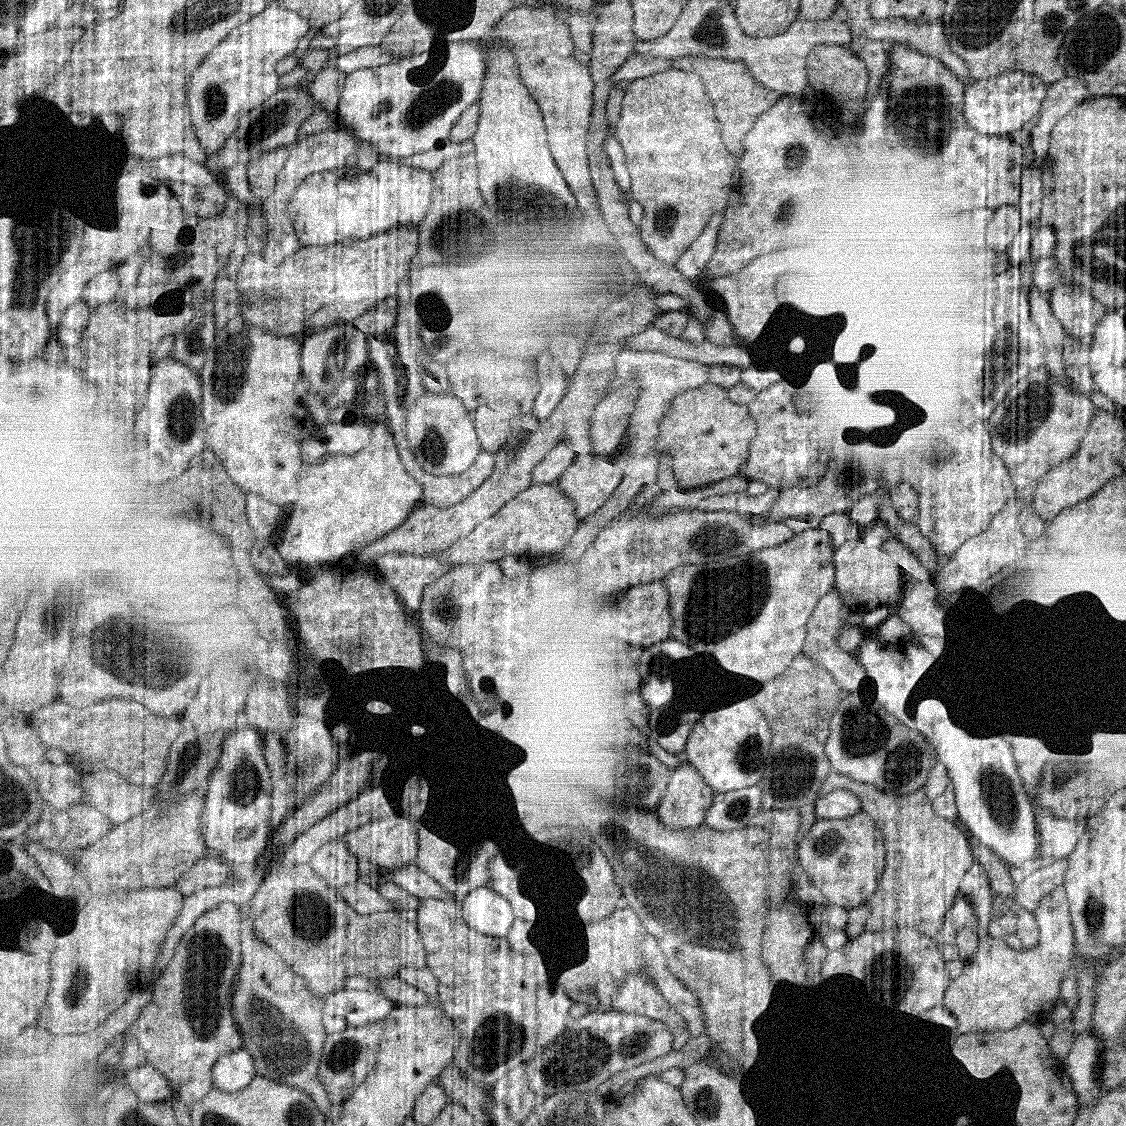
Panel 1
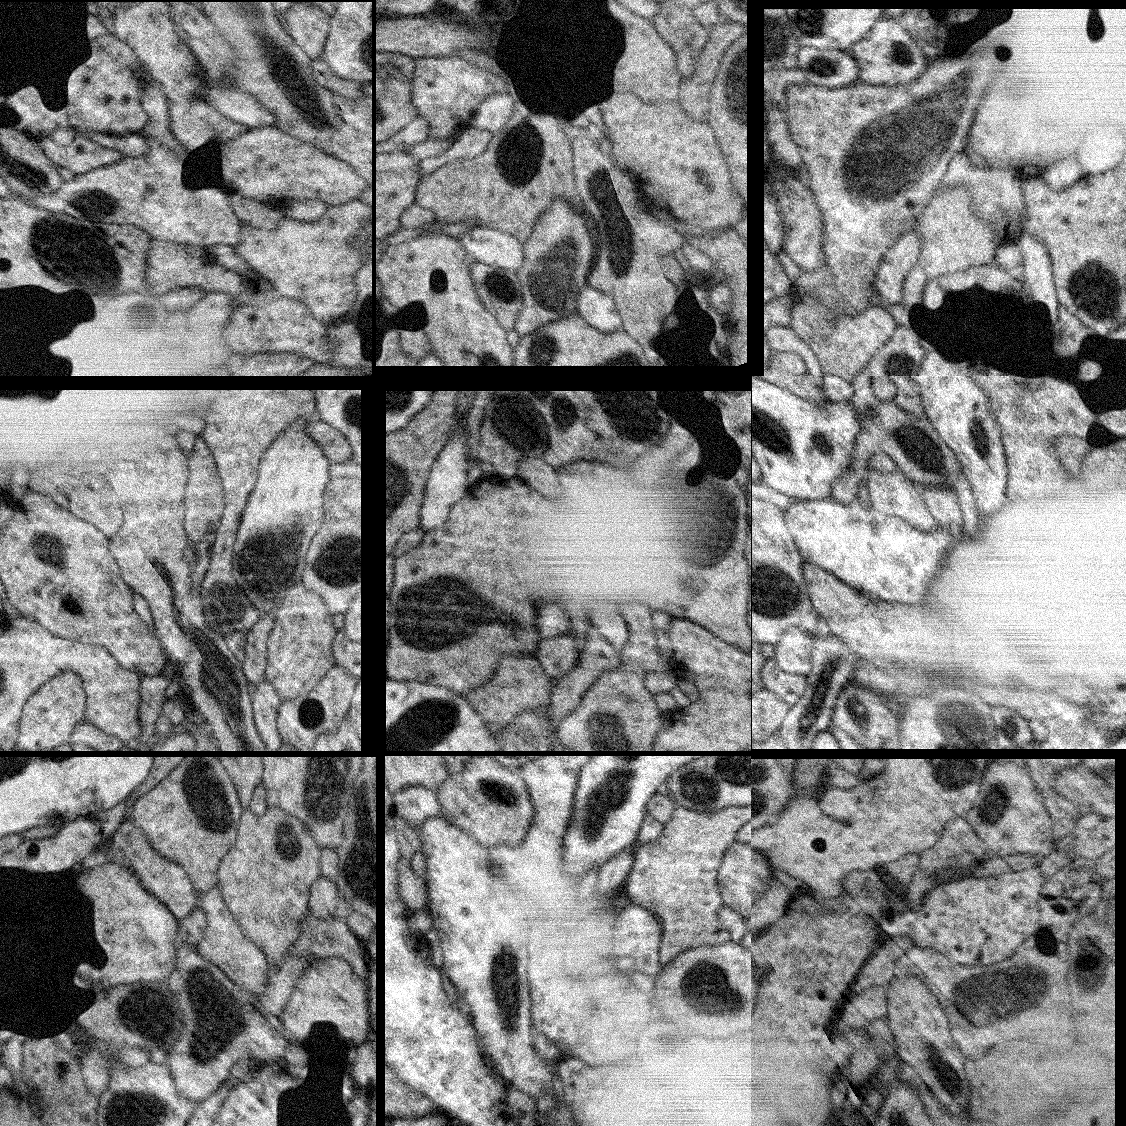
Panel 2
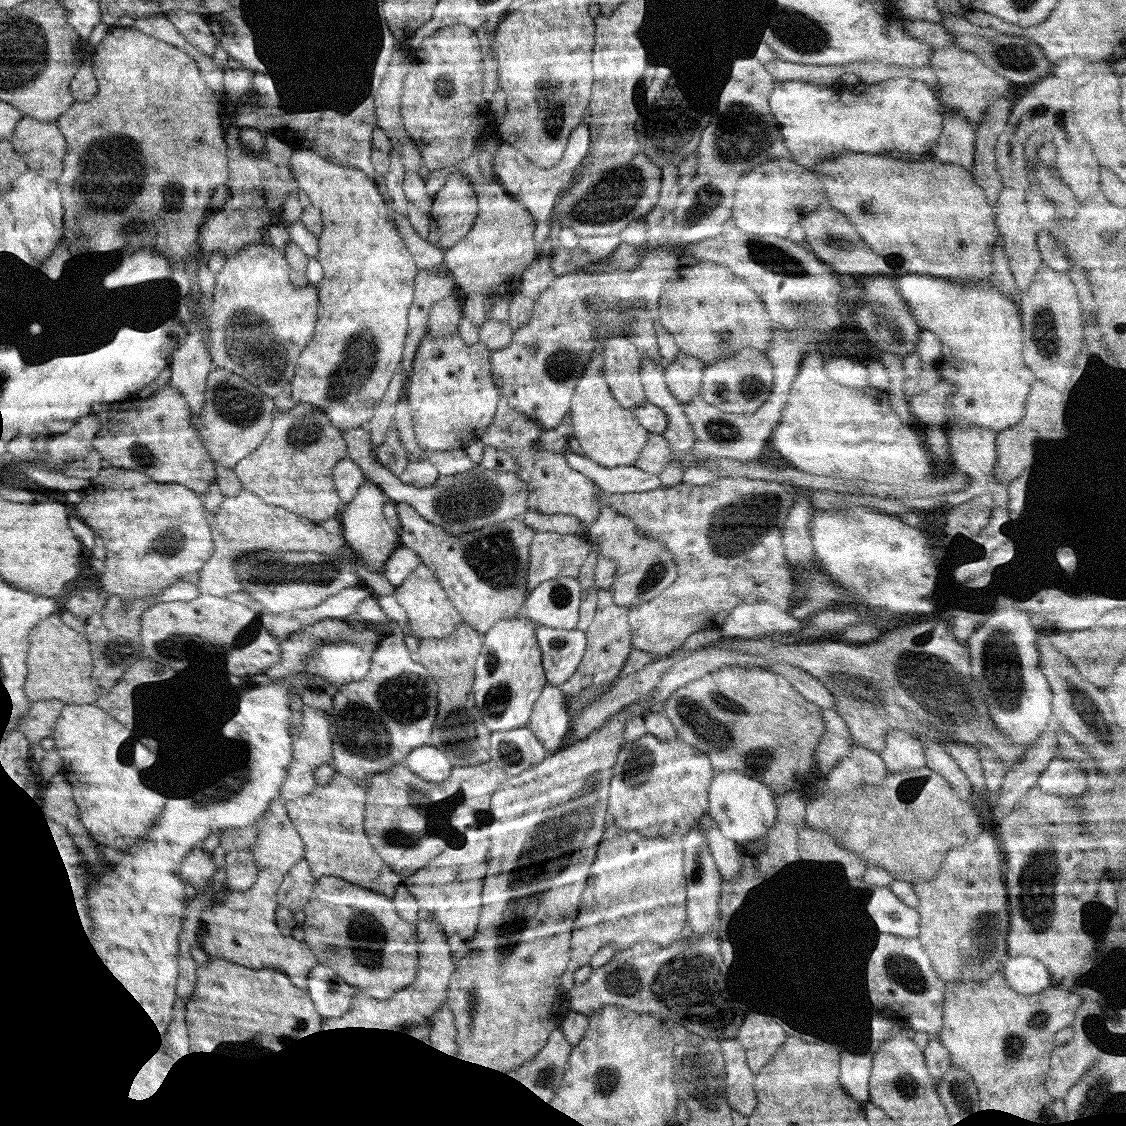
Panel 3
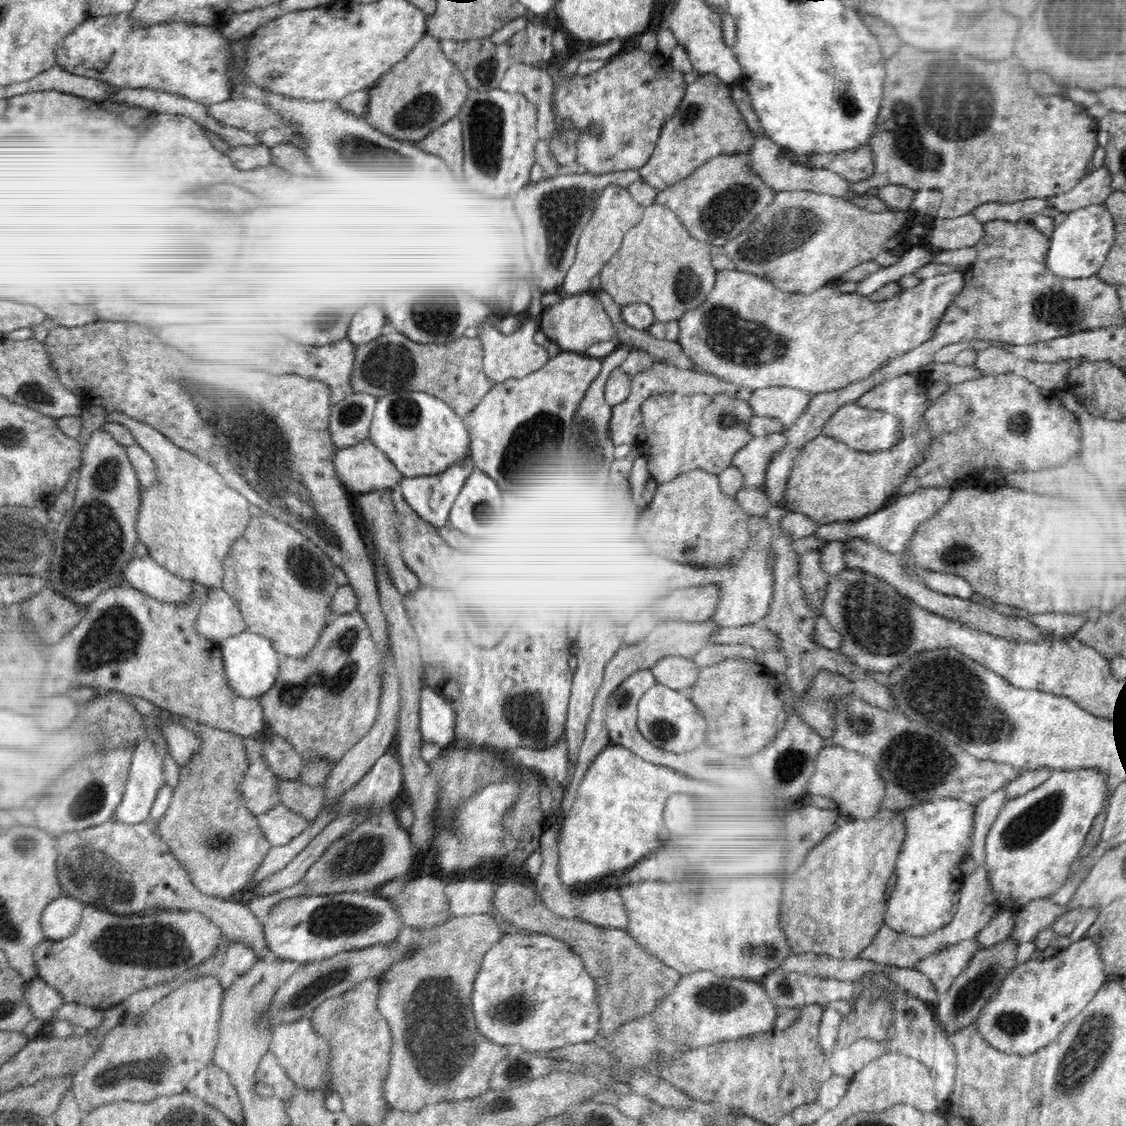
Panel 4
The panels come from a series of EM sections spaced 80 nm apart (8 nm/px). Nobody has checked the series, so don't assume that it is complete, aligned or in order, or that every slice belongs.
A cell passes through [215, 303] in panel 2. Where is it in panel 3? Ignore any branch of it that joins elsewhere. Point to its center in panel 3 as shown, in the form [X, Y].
[608, 639]

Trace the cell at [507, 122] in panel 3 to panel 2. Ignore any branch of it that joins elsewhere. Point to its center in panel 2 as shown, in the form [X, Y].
[138, 522]

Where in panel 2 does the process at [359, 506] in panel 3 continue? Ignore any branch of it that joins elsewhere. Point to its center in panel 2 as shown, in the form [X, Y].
[330, 1010]

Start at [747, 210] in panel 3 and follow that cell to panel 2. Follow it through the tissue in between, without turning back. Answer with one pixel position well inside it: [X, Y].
[792, 654]

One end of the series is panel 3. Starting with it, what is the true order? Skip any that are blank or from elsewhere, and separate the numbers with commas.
3, 4, 1, 2

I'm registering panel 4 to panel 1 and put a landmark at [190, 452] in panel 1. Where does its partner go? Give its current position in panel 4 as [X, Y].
[675, 989]

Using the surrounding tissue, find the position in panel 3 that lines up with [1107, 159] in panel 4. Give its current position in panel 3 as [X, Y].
[153, 15]

